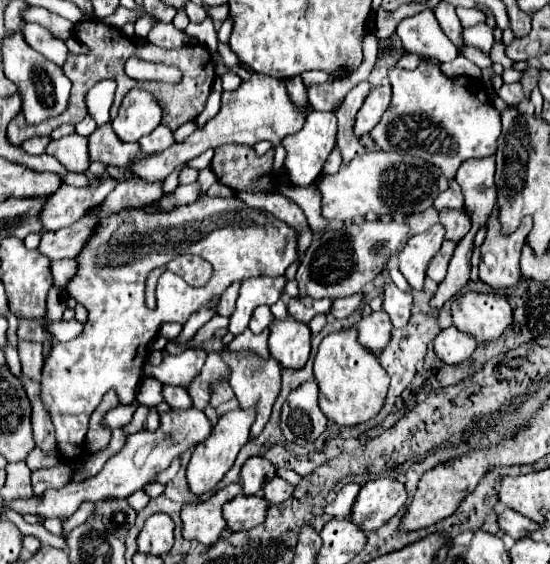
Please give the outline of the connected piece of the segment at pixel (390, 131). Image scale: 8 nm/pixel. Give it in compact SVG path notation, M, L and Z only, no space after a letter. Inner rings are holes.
M421 63L413 71L391 67L389 81L393 87L393 101L391 101L389 109L383 113L379 125L371 131L371 137L379 145L379 149L421 157L421 159L441 167L441 171L449 179L455 177L455 173L463 161L495 155L497 137L501 135L501 117L499 117L499 111L493 107L493 103L487 101L490 98L481 80L468 76L448 77L441 73L441 69L437 65Z

